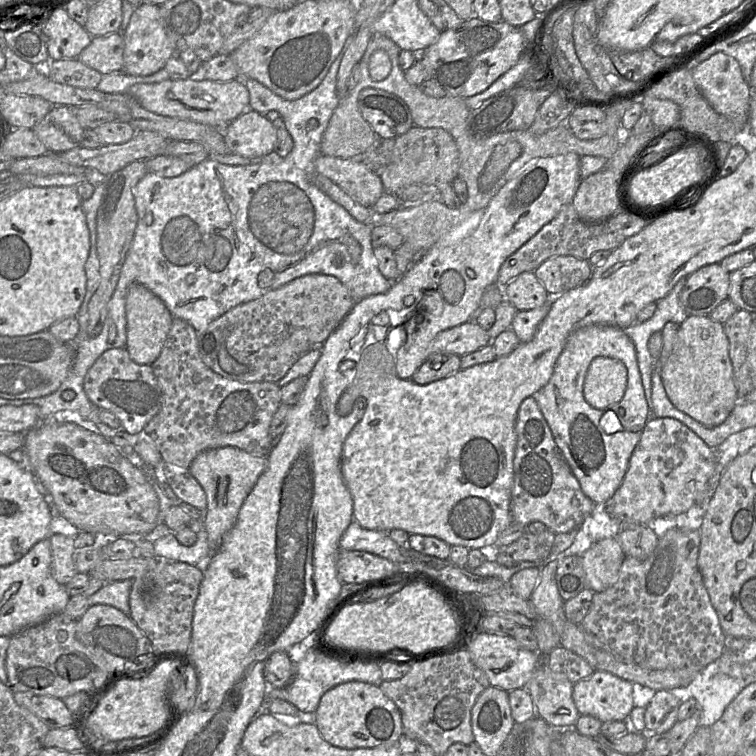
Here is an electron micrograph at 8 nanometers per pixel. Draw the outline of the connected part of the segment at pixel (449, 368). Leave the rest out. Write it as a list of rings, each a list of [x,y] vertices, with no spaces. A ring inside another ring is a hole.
[[[434,353],[412,376],[414,383],[425,385],[445,378],[461,369],[461,357],[456,354]]]

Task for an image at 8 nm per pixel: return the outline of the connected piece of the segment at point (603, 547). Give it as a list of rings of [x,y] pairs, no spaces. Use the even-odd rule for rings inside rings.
[[[605,538],[593,544],[581,556],[586,588],[602,592],[618,579],[625,555],[615,538]]]

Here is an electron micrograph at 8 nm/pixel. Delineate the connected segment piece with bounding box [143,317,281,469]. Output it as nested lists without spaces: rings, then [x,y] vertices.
[[[174,317],[165,345],[151,366],[162,390],[163,404],[143,432],[152,438],[164,462],[189,469],[200,452],[226,446],[256,456],[270,453],[270,424],[281,404],[277,383],[244,383],[215,373],[200,357],[196,330]]]

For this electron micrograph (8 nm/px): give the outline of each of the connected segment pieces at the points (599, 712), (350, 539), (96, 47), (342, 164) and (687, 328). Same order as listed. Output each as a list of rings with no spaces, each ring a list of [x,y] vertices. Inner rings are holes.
[[[595,670],[589,677],[573,686],[573,702],[580,715],[590,715],[602,723],[609,721],[627,721],[633,704],[633,684],[605,671]]]
[[[353,520],[340,539],[340,549],[365,551],[393,563],[404,563],[402,547],[393,541],[387,532],[363,528]]]
[[[122,32],[106,36],[92,37],[91,43],[79,54],[77,59],[102,75],[123,71],[124,39]]]
[[[319,155],[314,161],[315,169],[330,179],[354,201],[371,209],[385,192],[377,172],[359,158],[337,158]]]
[[[689,316],[679,326],[673,351],[658,370],[670,402],[706,427],[722,424],[738,402],[729,340],[723,325],[709,316]]]

